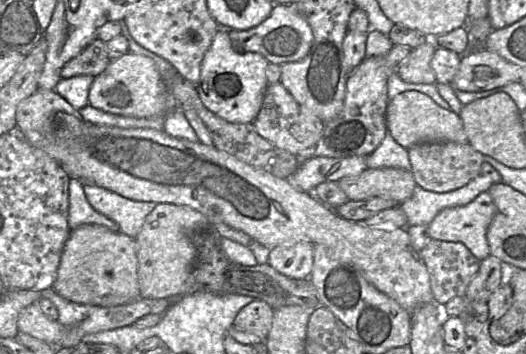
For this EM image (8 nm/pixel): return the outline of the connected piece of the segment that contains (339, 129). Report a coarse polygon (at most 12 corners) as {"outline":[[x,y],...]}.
{"outline":[[394,45],[348,75],[342,111],[296,155],[368,156],[387,132]]}

